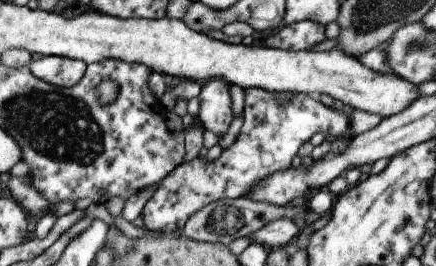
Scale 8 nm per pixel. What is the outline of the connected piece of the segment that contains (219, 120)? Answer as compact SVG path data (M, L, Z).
M221 78L209 80L201 87L198 98L200 103L197 119L204 130L212 131L220 138L233 119L227 83Z

